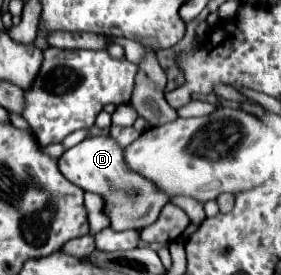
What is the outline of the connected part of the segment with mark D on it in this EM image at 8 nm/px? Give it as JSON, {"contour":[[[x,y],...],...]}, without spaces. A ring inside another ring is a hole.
{"contour":[[[92,136],[74,148],[68,148],[60,158],[62,174],[86,192],[94,192],[104,200],[104,214],[110,218],[112,230],[144,230],[154,224],[160,210],[168,204],[168,194],[146,176],[130,170],[124,158],[124,148],[110,136]]]}

